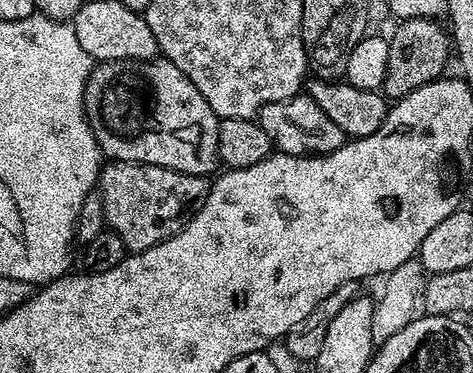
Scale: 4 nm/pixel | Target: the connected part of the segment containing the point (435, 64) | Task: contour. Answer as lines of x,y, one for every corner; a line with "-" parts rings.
414,18
399,21
395,25
396,33
388,40
389,62
382,87
383,95
389,101
398,101
406,94
418,90
418,86
426,86
445,75
444,67
447,66
448,59
453,59
454,45
449,29
440,23
439,19

